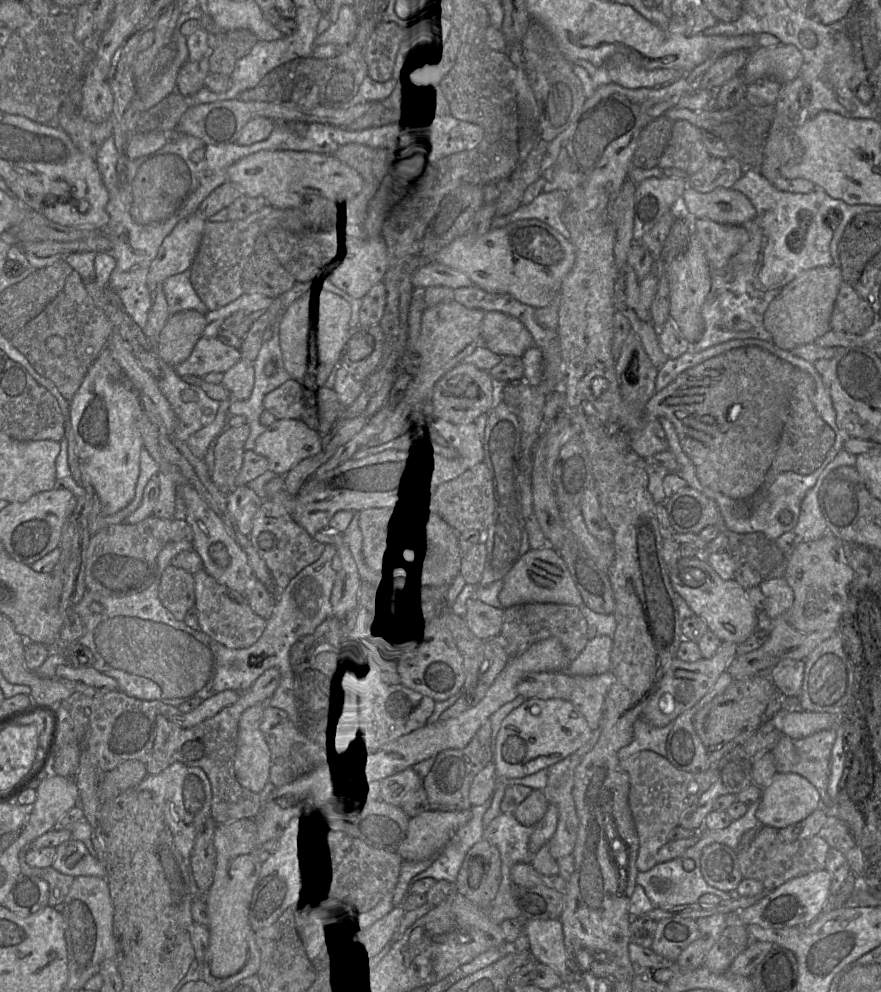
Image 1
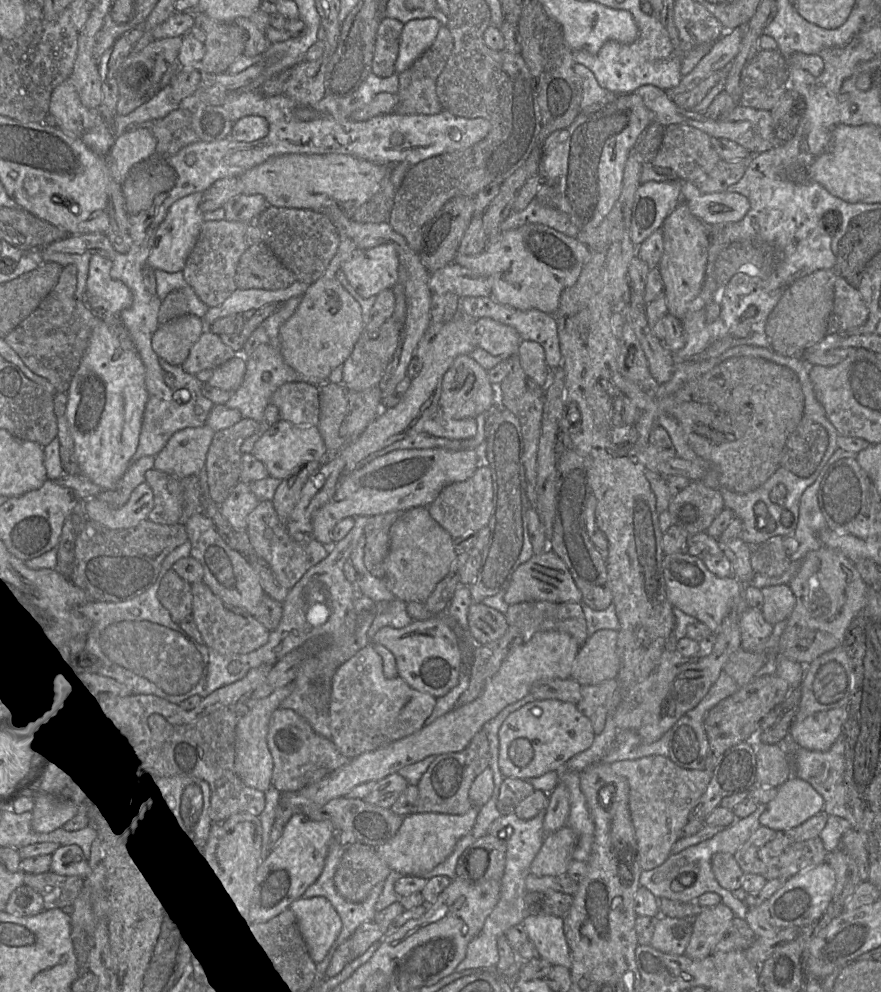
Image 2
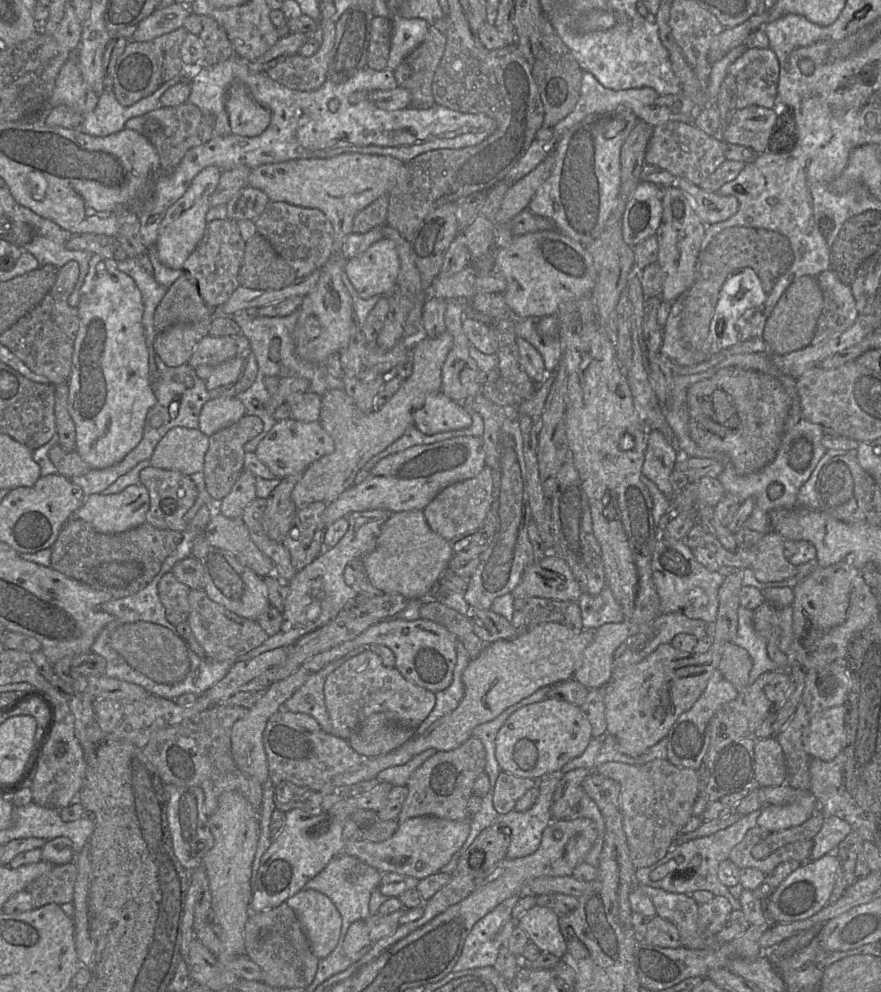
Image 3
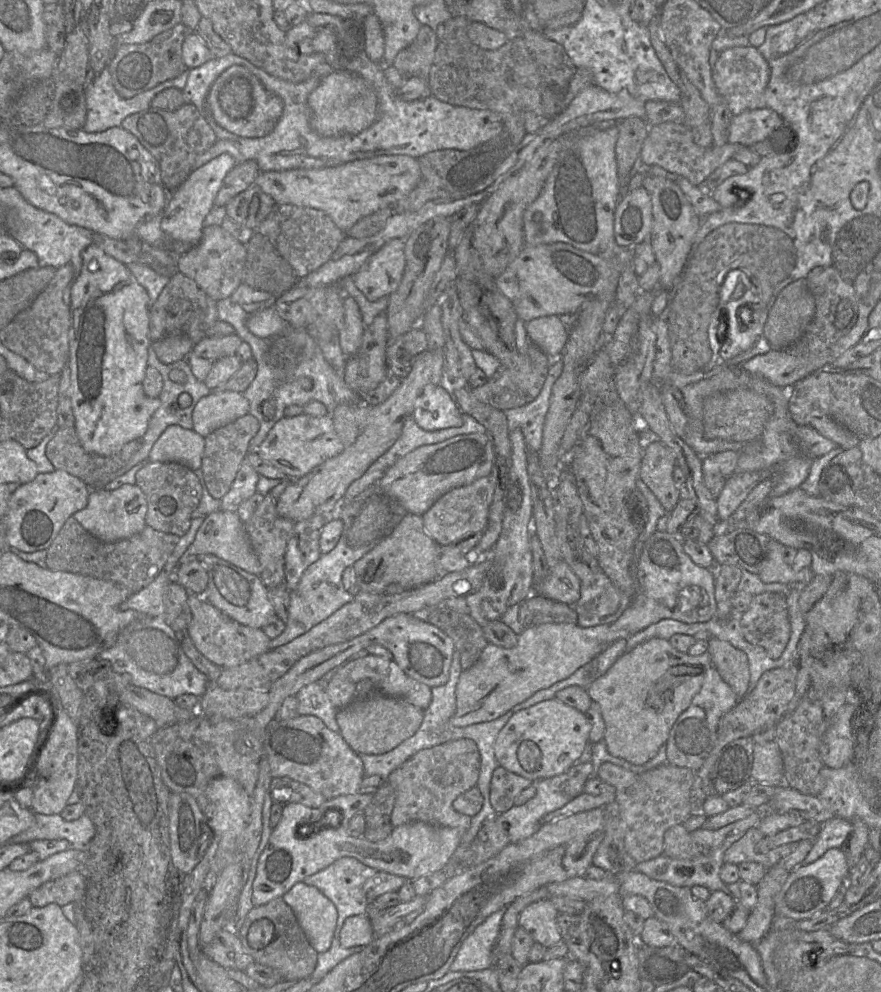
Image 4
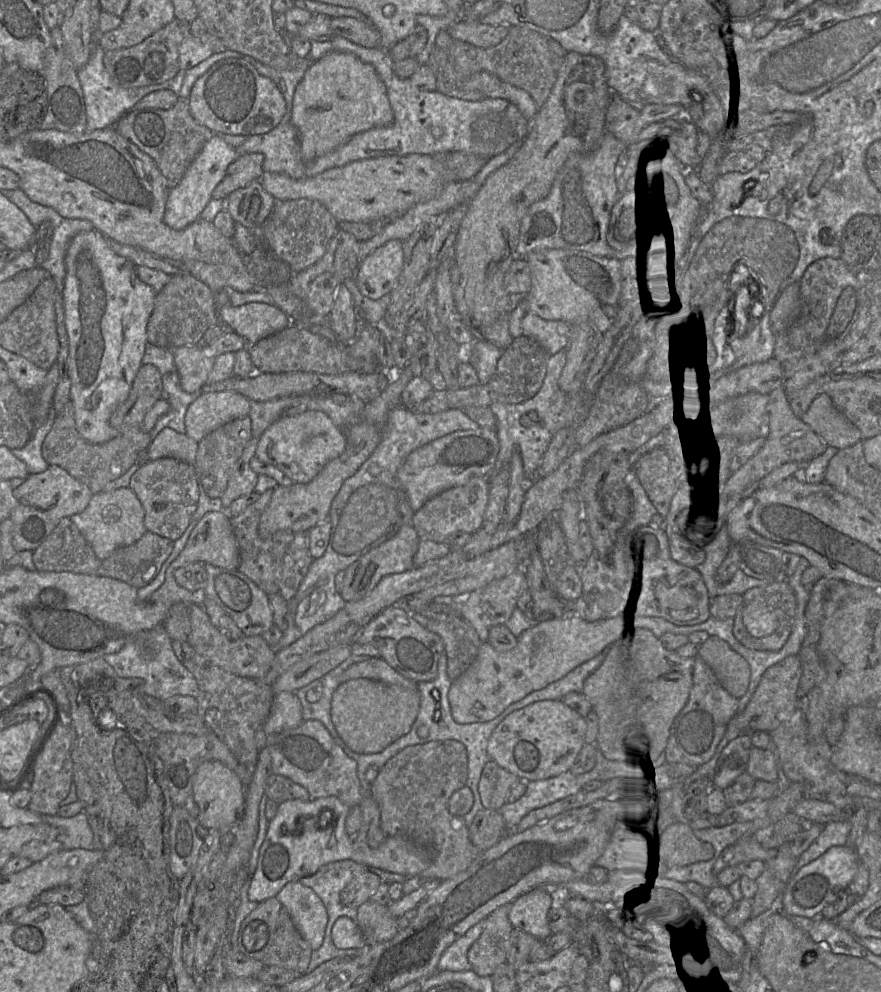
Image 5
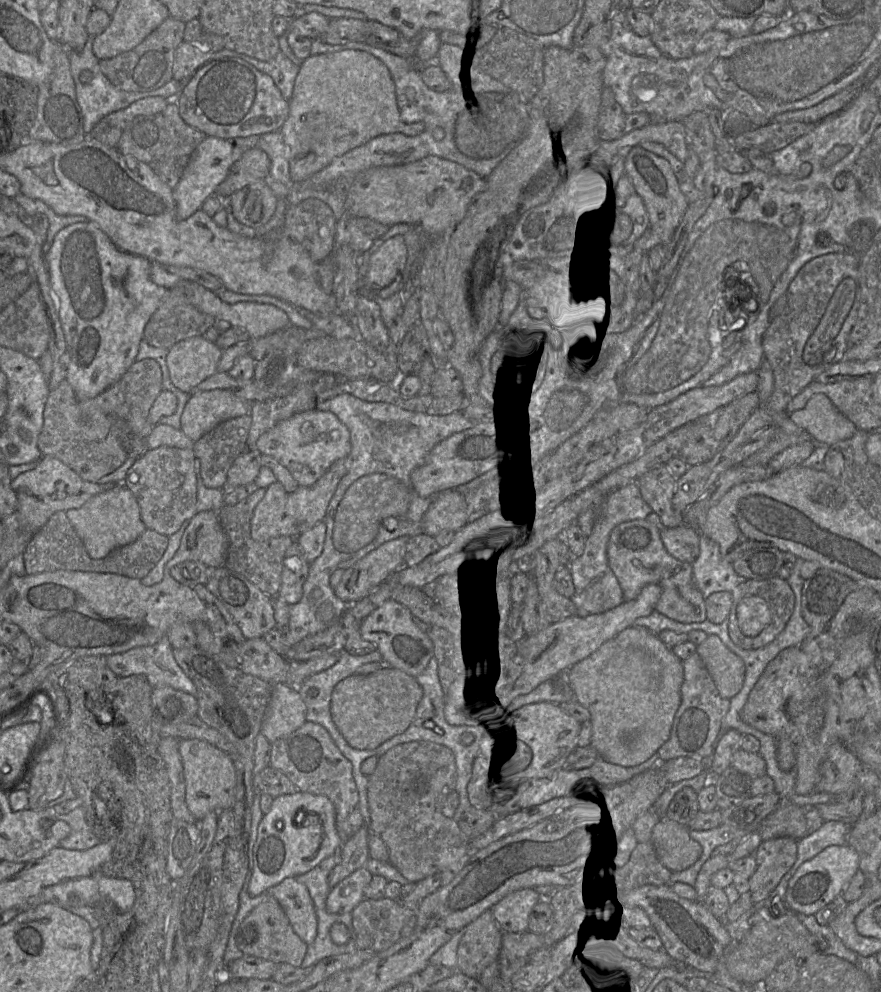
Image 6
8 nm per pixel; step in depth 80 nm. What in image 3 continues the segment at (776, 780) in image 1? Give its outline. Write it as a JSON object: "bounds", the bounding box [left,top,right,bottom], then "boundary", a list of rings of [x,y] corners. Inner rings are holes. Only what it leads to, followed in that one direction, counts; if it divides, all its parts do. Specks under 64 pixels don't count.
{"bounds":[757,791,818,833],"boundary":[[[810,791],[797,792],[795,799],[785,805],[763,806],[757,826],[770,833],[797,827],[818,809],[818,803]]]}

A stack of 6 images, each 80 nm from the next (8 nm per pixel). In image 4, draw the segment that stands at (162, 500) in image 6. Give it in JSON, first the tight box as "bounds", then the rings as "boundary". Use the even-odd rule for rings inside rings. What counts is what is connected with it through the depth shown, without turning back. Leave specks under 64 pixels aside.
{"bounds":[135,462,202,537],"boundary":[[[151,462],[136,473],[135,484],[140,487],[147,499],[147,526],[165,533],[182,537],[191,525],[191,515],[198,507],[202,497],[202,488],[196,473],[177,462]]]}

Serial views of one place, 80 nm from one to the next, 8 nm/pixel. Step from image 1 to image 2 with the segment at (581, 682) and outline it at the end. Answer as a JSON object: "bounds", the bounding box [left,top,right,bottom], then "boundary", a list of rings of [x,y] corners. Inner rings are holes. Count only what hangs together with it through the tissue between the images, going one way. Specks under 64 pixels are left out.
{"bounds":[576,679,620,734],"boundary":[[[610,679],[597,685],[582,685],[580,692],[581,699],[576,704],[576,707],[589,719],[594,734],[600,734],[604,728],[607,716],[613,714],[614,710],[620,703],[618,681],[616,679]]]}

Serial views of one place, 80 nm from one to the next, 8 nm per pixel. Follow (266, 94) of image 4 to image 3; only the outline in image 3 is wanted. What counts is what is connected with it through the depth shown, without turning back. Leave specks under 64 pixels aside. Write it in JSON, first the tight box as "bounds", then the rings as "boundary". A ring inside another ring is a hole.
{"bounds":[224,83,270,136],"boundary":[[[233,83],[229,87],[224,104],[233,135],[259,136],[270,124],[270,111],[258,104],[242,83]]]}

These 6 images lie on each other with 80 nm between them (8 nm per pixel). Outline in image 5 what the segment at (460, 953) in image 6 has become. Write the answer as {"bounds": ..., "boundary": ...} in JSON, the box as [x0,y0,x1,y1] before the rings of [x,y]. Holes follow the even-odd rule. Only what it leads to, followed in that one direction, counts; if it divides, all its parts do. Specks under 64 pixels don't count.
{"bounds":[467,906,515,976],"boundary":[[[501,906],[487,916],[480,937],[468,950],[467,957],[471,970],[479,976],[491,976],[500,964],[506,962],[510,935],[515,930],[508,919],[508,912],[509,906]]]}

